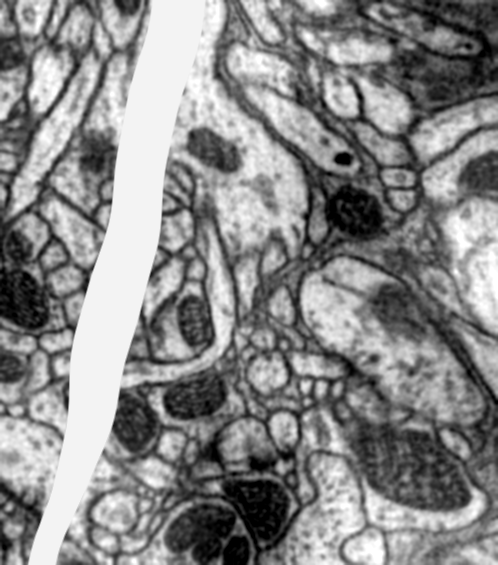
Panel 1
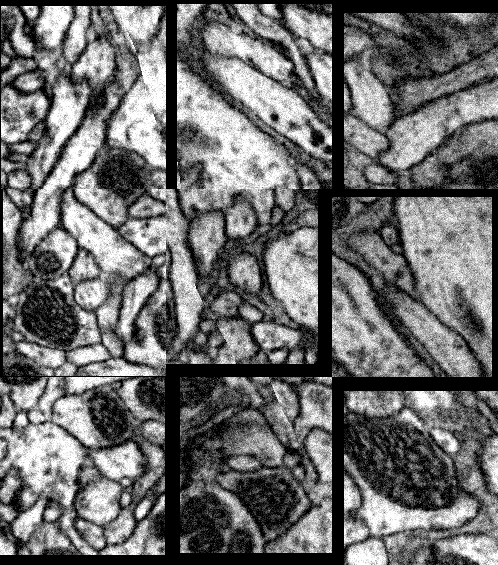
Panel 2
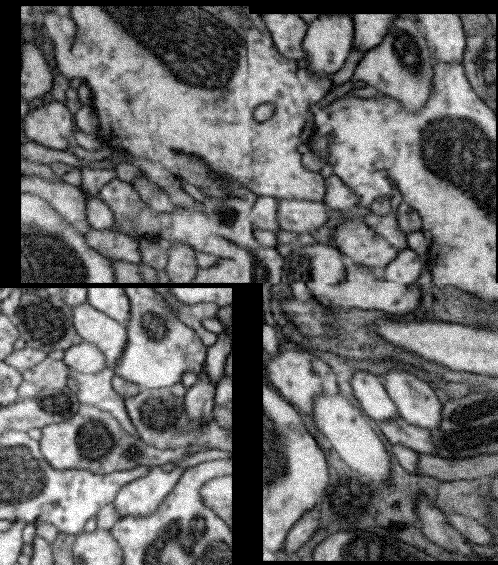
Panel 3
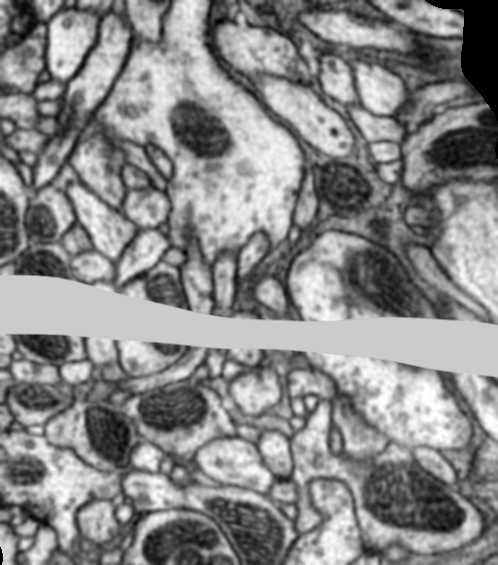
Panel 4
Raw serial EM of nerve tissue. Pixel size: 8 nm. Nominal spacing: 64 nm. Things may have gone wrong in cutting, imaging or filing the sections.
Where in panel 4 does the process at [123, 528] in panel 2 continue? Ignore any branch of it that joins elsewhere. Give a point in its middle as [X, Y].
[109, 560]

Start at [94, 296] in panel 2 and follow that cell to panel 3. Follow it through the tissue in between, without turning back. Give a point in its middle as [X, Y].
[111, 336]

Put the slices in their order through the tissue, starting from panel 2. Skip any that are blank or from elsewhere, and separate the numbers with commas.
2, 1, 4, 3

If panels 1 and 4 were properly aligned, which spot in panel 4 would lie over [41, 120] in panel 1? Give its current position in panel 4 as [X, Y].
[59, 93]

